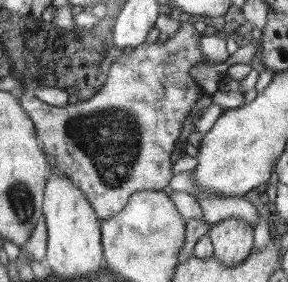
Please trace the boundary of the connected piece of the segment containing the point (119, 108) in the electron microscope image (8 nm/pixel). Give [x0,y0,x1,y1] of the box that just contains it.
[18,20,207,219]

